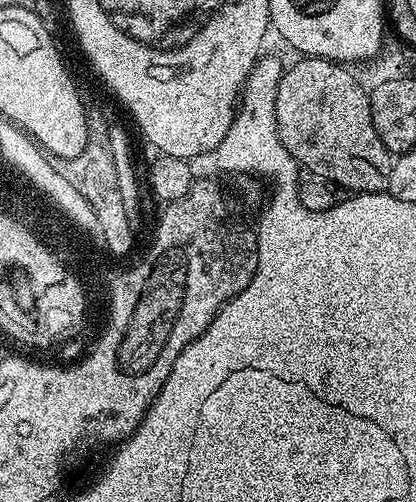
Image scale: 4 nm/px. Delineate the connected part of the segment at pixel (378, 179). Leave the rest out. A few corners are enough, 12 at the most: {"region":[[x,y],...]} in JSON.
{"region":[[306,56],[278,86],[282,146],[345,193],[385,191],[394,156],[366,88]]}

